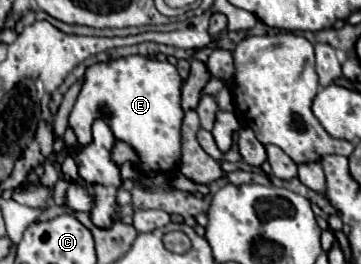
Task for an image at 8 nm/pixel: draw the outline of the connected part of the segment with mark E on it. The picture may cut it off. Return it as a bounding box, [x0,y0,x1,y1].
[70,56,182,178]

